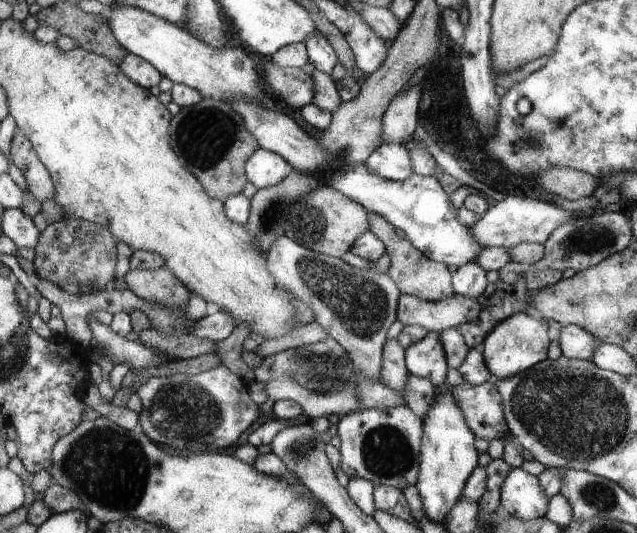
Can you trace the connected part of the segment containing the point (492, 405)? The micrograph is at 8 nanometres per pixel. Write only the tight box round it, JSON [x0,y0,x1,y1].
[448,381,509,440]

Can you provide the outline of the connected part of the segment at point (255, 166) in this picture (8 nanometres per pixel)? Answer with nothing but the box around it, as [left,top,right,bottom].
[245,147,292,190]

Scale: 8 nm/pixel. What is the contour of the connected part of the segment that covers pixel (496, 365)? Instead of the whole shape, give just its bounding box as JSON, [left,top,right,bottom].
[480,311,554,380]

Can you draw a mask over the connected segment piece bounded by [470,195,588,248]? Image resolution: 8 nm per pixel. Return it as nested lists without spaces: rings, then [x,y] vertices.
[[[510,195],[502,202],[498,201],[498,204],[494,204],[476,224],[471,224],[470,234],[474,236],[476,244],[484,247],[506,246],[509,248],[523,242],[546,244],[546,240],[558,226],[572,222],[576,218],[588,218],[584,213],[578,214],[582,211],[564,210],[558,205],[533,199],[528,195]]]

